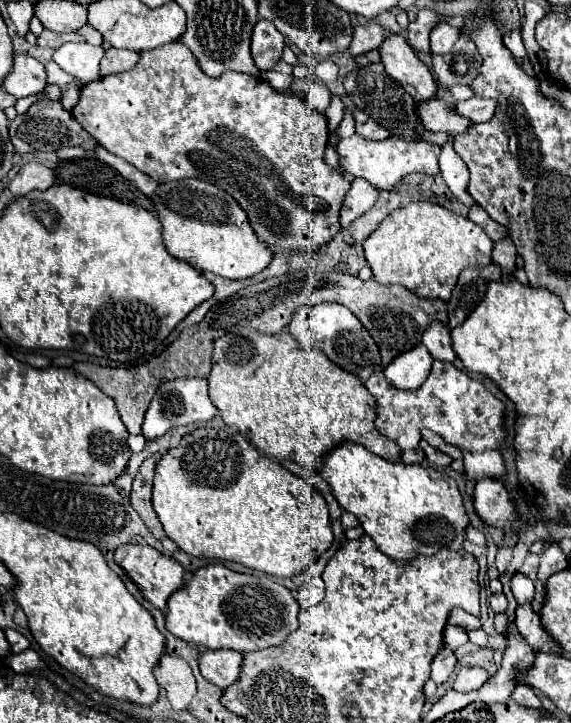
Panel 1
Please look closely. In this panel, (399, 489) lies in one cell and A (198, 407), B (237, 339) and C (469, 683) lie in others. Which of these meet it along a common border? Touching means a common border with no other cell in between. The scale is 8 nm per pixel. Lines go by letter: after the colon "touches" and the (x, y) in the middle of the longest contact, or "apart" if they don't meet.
A: apart
B: touches (359, 444)
C: apart

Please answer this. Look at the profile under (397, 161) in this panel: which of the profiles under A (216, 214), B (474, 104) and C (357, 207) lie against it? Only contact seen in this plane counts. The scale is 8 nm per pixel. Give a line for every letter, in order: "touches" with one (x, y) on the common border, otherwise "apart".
A: apart
B: apart
C: touches (368, 182)

